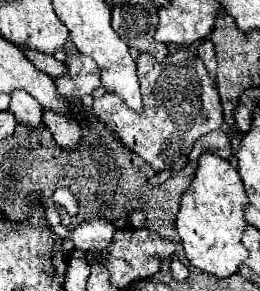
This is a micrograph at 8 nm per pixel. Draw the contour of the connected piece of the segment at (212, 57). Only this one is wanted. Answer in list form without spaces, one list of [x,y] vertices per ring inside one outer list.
[[[206,38],[206,40],[202,40],[200,44],[198,44],[198,56],[202,58],[202,62],[206,64],[206,68],[208,68],[208,72],[210,72],[210,76],[212,78],[216,78],[216,54],[214,54],[214,46],[212,46],[212,42]]]

